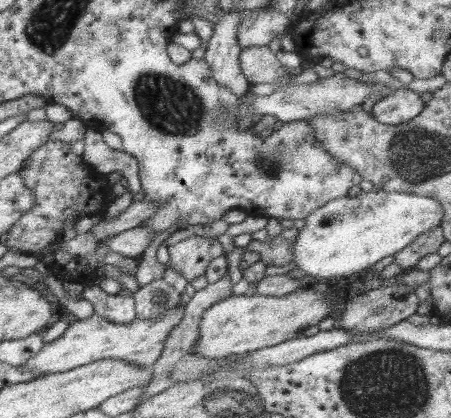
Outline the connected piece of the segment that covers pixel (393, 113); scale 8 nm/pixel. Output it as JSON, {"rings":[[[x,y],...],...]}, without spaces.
{"rings":[[[403,87],[377,101],[371,109],[371,115],[381,123],[400,124],[417,115],[421,107],[418,95],[408,87]]]}

